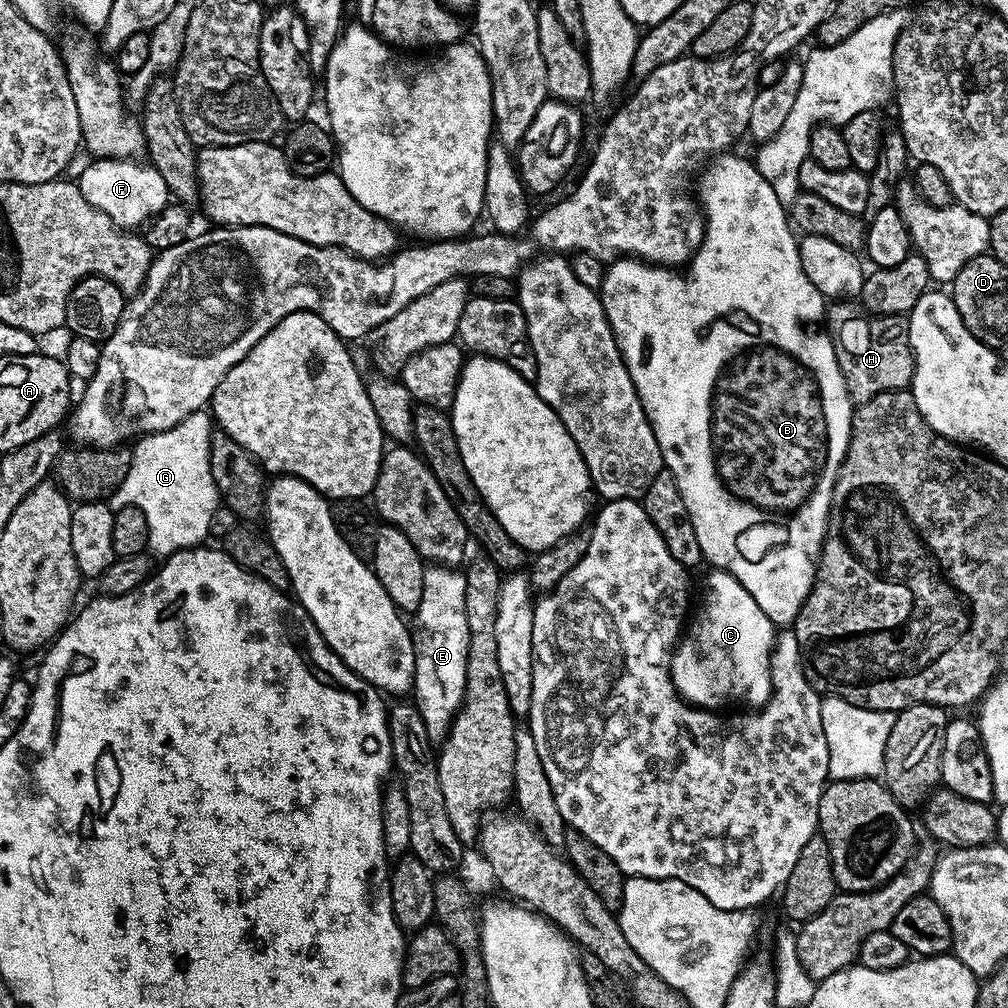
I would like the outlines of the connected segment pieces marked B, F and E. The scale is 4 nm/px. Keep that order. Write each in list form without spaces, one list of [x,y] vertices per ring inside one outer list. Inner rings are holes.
[[[717,155],[707,165],[709,168],[705,167],[699,173],[698,200],[704,209],[704,241],[686,267],[673,270],[635,258],[617,258],[607,265],[598,295],[612,332],[616,335],[616,345],[620,347],[624,365],[628,367],[646,418],[654,430],[654,438],[658,438],[664,468],[674,474],[678,490],[682,490],[682,502],[686,502],[690,522],[694,522],[694,534],[698,534],[698,546],[702,546],[704,560],[712,563],[713,569],[736,576],[738,582],[750,590],[750,598],[762,606],[762,614],[766,614],[773,625],[792,626],[812,593],[812,583],[816,581],[816,566],[828,529],[834,486],[852,437],[854,405],[838,366],[833,337],[820,329],[826,298],[814,286],[814,282],[806,278],[806,270],[802,270],[800,246],[797,237],[792,237],[793,225],[787,219],[780,220],[782,209],[778,194],[774,194],[770,182],[762,178],[751,159],[739,160],[732,155]]]
[[[96,158],[80,176],[78,183],[86,202],[90,202],[102,214],[116,223],[121,230],[136,230],[147,225],[152,217],[156,216],[170,202],[170,193],[162,174],[153,168],[151,163],[143,162],[136,158],[127,160],[109,160]]]
[[[428,566],[422,578],[422,602],[414,614],[414,643],[416,646],[416,683],[414,703],[422,714],[422,722],[433,745],[439,746],[448,738],[452,719],[460,711],[466,690],[466,658],[470,634],[466,626],[466,578],[464,572],[452,566]]]

